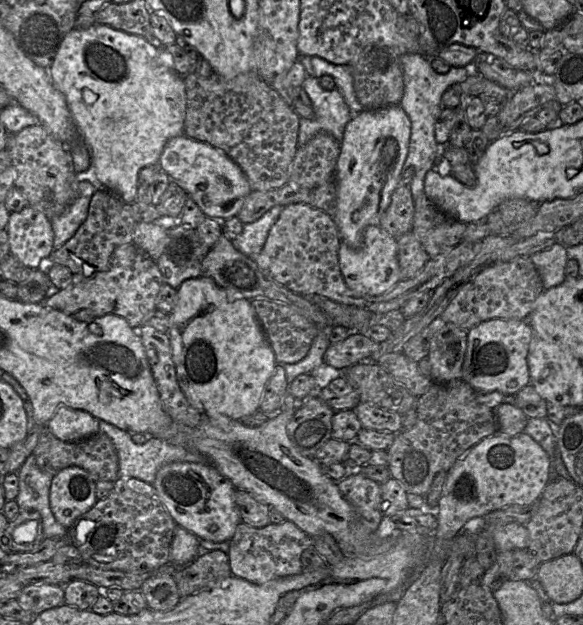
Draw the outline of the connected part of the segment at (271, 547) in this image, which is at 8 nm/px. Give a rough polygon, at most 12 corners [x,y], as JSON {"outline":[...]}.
{"outline":[[291,521],[241,522],[232,575],[262,585],[304,571],[313,538]]}

